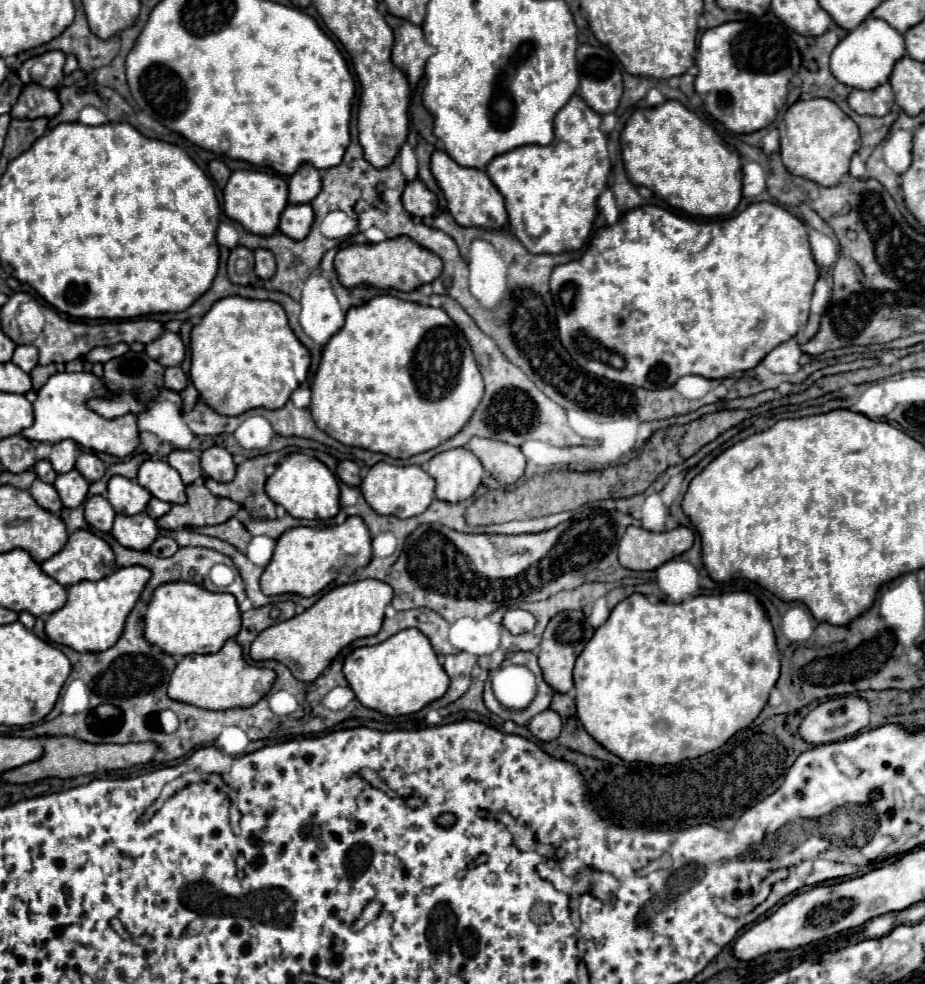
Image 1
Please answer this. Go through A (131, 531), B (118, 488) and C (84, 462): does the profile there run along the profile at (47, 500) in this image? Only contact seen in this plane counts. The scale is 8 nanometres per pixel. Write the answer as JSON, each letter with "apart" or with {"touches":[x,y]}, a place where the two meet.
{"A":"apart","B":"apart","C":"apart"}

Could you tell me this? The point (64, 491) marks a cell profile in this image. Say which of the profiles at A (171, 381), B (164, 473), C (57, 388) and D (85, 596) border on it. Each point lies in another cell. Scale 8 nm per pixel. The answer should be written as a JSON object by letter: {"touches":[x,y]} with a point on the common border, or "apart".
{"A":"apart","B":"apart","C":"apart","D":"apart"}

